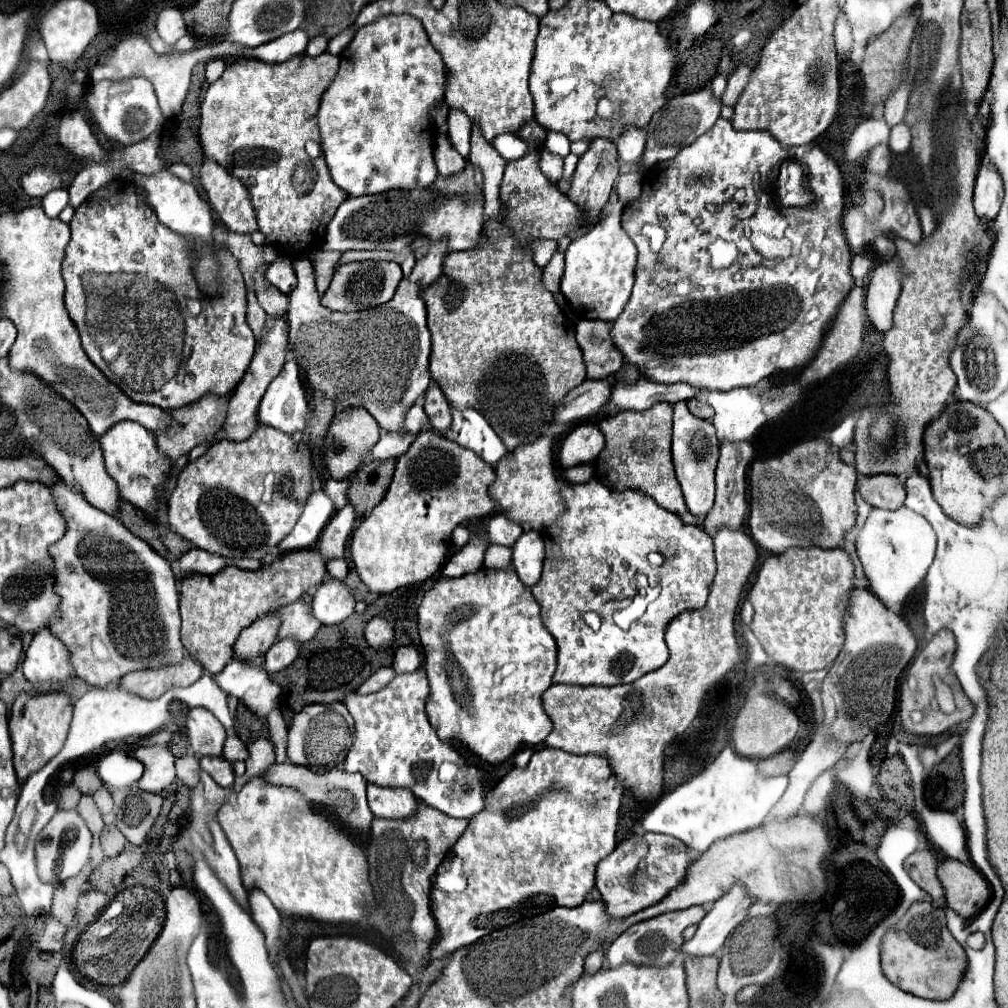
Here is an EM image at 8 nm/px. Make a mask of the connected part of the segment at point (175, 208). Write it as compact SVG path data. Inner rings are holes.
M159 171L155 175L133 175L133 185L141 191L147 193L149 205L155 209L159 221L167 225L171 231L179 235L191 235L193 239L199 241L211 241L211 231L213 231L213 217L211 217L211 207L207 201L199 197L195 187L191 183L181 181L175 177L171 171Z

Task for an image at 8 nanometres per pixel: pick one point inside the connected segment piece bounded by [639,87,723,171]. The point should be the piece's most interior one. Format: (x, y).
(685, 117)

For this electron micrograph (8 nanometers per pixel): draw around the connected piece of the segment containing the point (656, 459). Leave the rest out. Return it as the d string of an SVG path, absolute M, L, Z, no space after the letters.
M655 403L647 411L621 411L599 423L605 435L605 449L595 459L595 477L603 481L609 489L639 489L653 497L659 507L683 515L687 505L675 477L675 467L671 459L671 419L673 407L669 403Z

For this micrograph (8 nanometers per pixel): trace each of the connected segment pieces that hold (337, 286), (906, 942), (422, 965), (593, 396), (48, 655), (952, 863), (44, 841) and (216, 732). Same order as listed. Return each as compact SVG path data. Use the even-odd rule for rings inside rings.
M361 261L361 263L341 265L335 271L329 289L321 297L321 305L329 307L331 311L359 311L383 305L393 297L401 277L403 277L401 267L399 263L393 261Z
M929 901L923 903L913 903L909 907L909 911L905 913L905 917L899 923L899 931L889 931L883 939L881 945L881 965L883 965L883 973L885 977L897 985L899 989L923 997L923 999L951 999L953 993L959 987L959 969L967 963L967 955L965 949L953 939L953 935L947 929L947 921L945 921L945 911L941 907L933 907Z
M419 805L415 819L375 819L369 839L369 879L375 895L371 929L399 953L405 971L419 985L429 971L429 953L437 941L437 923L431 913L431 887L437 867L467 829L467 819L451 819L441 811Z
M587 379L567 393L565 403L555 409L557 423L571 423L585 419L603 409L611 397L611 383L605 379Z
M47 627L39 629L25 653L23 673L33 685L69 683L75 671L67 667L67 647L55 639Z
M947 859L939 867L939 879L941 879L943 887L945 887L947 907L953 909L957 915L961 915L965 919L979 915L983 911L983 907L987 905L987 901L989 901L989 883L973 865L965 865L961 861Z
M77 809L69 811L57 811L51 819L51 823L43 829L43 833L37 839L37 867L43 881L59 883L73 875L77 875L89 861L91 851L91 831L85 825L83 817L77 813Z
M195 707L187 713L187 737L199 757L219 757L225 743L225 729L207 709Z

